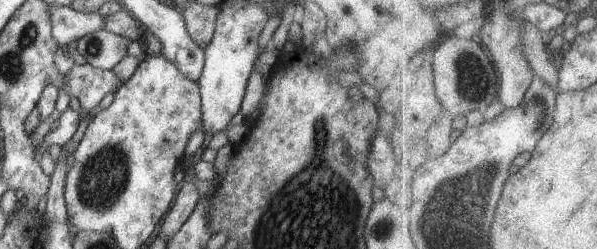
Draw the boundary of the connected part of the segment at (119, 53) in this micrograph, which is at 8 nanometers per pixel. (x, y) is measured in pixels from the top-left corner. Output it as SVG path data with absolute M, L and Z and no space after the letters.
M101 29L82 36L76 41L76 49L91 66L98 69L112 69L128 55L131 41L128 36Z

